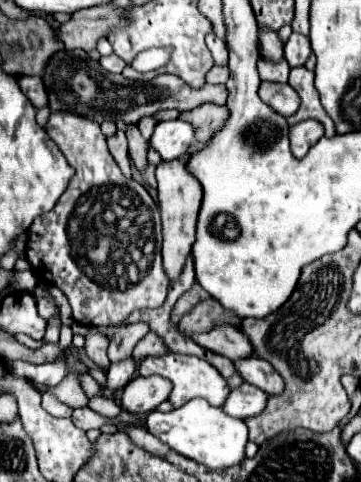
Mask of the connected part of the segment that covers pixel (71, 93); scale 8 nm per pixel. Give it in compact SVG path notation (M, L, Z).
M66 49L56 53L46 65L44 73L46 91L50 97L50 111L70 111L80 117L102 123L110 119L114 123L138 123L146 115L154 115L160 109L192 111L204 103L224 105L228 97L226 85L204 85L202 89L192 89L180 77L158 75L152 81L130 81L118 73L108 73L98 61L90 61L88 53L82 49Z

